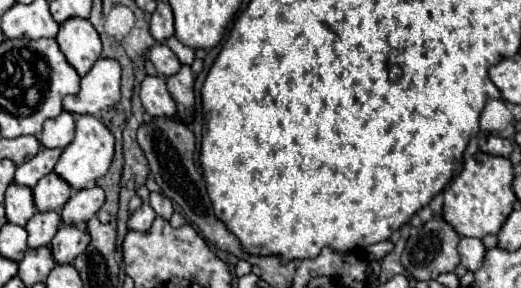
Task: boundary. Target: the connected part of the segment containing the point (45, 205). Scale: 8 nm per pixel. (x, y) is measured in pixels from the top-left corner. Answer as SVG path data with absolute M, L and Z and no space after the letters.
M50 172L32 188L36 212L50 212L50 210L60 212L62 206L68 202L70 192L72 192L72 188L68 188L68 184L64 184L64 180L60 180L60 176Z

